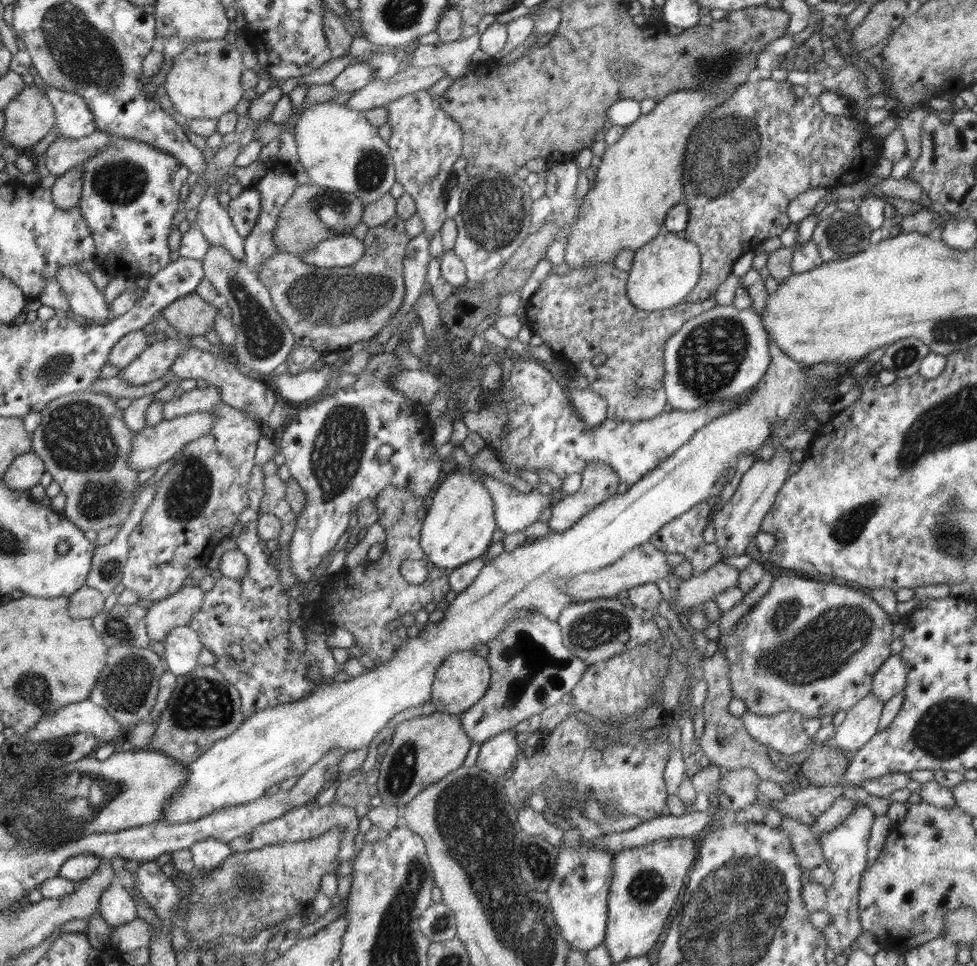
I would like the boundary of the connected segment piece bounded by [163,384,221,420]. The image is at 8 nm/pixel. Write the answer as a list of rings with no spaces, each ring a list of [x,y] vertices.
[[[207,384],[205,388],[194,388],[185,392],[180,397],[173,397],[170,401],[163,403],[165,419],[173,419],[177,416],[190,414],[198,411],[209,412],[218,406],[221,396],[217,388]]]

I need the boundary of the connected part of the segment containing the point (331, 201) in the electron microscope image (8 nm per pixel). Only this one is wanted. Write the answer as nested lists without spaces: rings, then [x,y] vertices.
[[[312,183],[298,185],[276,221],[276,228],[267,234],[279,250],[296,256],[313,249],[320,241],[343,237],[363,220],[365,205],[354,193],[340,192]]]

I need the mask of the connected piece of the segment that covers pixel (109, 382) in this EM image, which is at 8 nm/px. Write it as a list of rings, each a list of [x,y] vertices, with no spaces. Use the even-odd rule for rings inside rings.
[[[120,375],[108,378],[96,379],[90,388],[93,393],[106,392],[111,398],[130,398],[135,399],[141,396],[153,395],[155,392],[161,390],[170,381],[170,377],[154,380],[145,385],[134,386],[128,384]]]

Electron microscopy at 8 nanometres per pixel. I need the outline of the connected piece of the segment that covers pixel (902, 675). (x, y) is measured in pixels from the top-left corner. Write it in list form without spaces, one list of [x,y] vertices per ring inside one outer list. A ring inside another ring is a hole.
[[[891,654],[873,676],[872,694],[883,704],[906,687],[907,670],[900,655]]]

